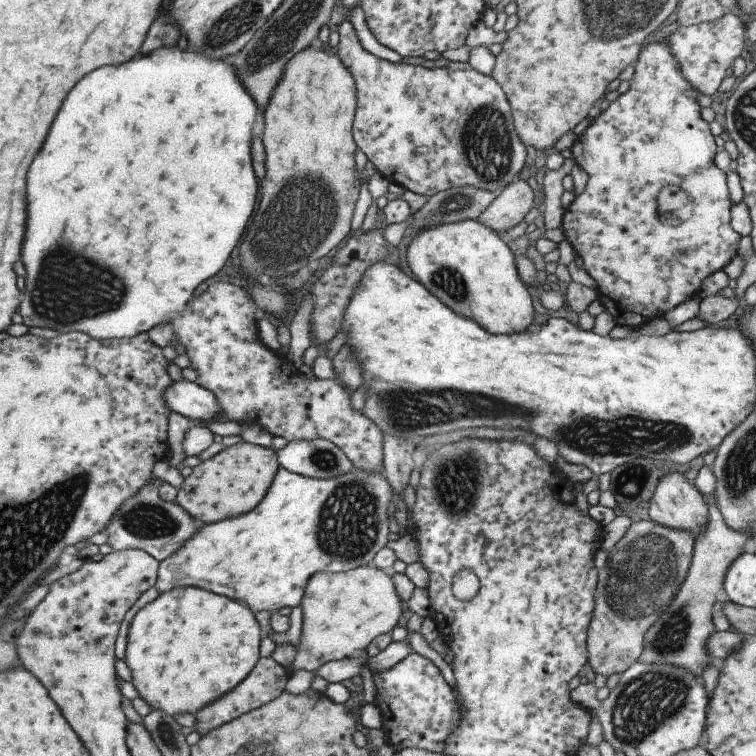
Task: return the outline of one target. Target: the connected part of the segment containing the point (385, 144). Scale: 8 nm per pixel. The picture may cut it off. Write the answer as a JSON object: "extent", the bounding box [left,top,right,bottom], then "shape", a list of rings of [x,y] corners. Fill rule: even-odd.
{"extent":[336,18,526,198],"shape":[[[347,18],[341,20],[338,28],[336,54],[355,82],[357,106],[352,124],[353,141],[367,161],[375,166],[376,173],[426,198],[461,186],[497,194],[516,180],[517,173],[523,168],[526,151],[513,128],[507,98],[491,76],[479,74],[468,62],[447,62],[443,68],[429,70],[421,65],[380,60],[361,48]]]}

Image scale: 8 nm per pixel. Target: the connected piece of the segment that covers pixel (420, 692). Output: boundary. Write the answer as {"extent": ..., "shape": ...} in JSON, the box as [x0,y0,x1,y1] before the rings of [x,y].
{"extent":[373,651,459,753],"shape":[[[411,651],[397,664],[373,677],[376,697],[373,703],[380,711],[381,729],[385,741],[394,751],[417,748],[431,753],[441,753],[447,736],[459,726],[451,688],[433,662]]]}

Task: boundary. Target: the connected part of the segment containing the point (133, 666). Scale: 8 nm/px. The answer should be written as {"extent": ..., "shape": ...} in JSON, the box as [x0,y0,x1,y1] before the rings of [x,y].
{"extent":[123,586,262,717],"shape":[[[195,586],[173,588],[171,592],[167,590],[158,594],[133,616],[123,660],[131,672],[133,688],[153,710],[161,710],[165,716],[171,717],[181,712],[193,714],[205,704],[217,700],[221,694],[229,692],[251,672],[260,658],[258,647],[262,637],[257,620],[243,604],[197,590]]]}

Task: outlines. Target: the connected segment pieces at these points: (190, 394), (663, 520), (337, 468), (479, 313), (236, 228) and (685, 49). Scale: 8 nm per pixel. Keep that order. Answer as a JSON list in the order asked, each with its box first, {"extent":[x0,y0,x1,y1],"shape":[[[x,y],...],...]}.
[{"extent":[163,382,221,426],"shape":[[[173,382],[165,388],[163,402],[169,412],[180,414],[192,424],[206,426],[209,422],[219,422],[221,418],[215,396],[194,382]]]},{"extent":[647,472,707,538],"shape":[[[669,472],[663,478],[659,478],[649,503],[647,506],[649,519],[657,524],[665,526],[665,528],[673,528],[673,530],[685,530],[689,532],[693,538],[703,532],[705,524],[707,524],[707,508],[705,496],[689,484],[682,472]]]},{"extent":[276,439,354,478],"shape":[[[324,439],[288,441],[276,458],[279,467],[308,478],[335,478],[354,468],[335,444]]]},{"extent":[407,220,534,334],"shape":[[[457,220],[421,230],[411,238],[407,246],[407,266],[413,278],[427,288],[441,304],[445,304],[459,316],[463,314],[465,318],[475,320],[475,324],[479,324],[489,334],[519,334],[534,325],[533,302],[517,274],[514,253],[507,247],[503,237],[491,228],[479,224],[477,220]]]},{"extent":[18,48,257,340],"shape":[[[163,48],[161,52],[155,50],[149,56],[138,54],[127,64],[97,68],[83,76],[83,80],[79,80],[71,88],[71,92],[59,106],[57,116],[53,118],[51,128],[45,136],[45,142],[31,160],[25,176],[27,218],[19,254],[19,260],[25,269],[25,288],[20,294],[18,305],[22,325],[27,328],[51,328],[58,334],[81,330],[96,340],[135,336],[136,333],[145,333],[153,326],[169,320],[173,314],[179,314],[187,300],[192,298],[195,288],[225,266],[253,212],[257,194],[257,180],[251,170],[249,158],[249,136],[257,112],[253,100],[241,88],[233,72],[235,70],[229,66],[228,58],[205,60],[193,50]]]},{"extent":[667,12,745,96],"shape":[[[724,12],[721,18],[709,24],[695,24],[695,26],[679,24],[668,38],[667,46],[672,46],[669,52],[673,52],[679,72],[683,78],[687,78],[687,84],[691,84],[691,88],[695,88],[699,95],[712,96],[718,92],[717,89],[724,76],[727,76],[727,68],[731,68],[732,61],[741,56],[745,27],[735,14]]]}]

